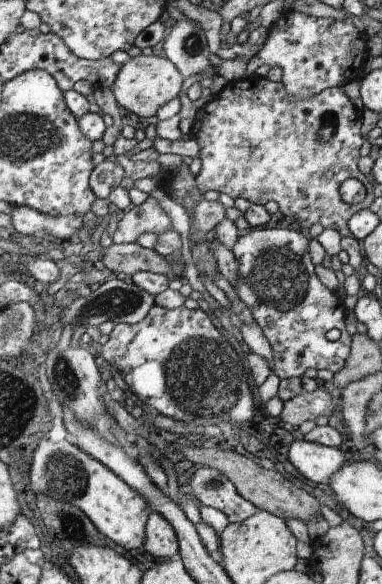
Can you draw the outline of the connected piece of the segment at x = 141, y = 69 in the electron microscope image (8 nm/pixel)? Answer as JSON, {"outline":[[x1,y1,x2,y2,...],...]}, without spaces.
{"outline":[[139,54,122,64,111,89,118,105,123,105,127,111,139,117,151,117,162,105,179,95,183,84,182,75,174,62,155,55]]}

